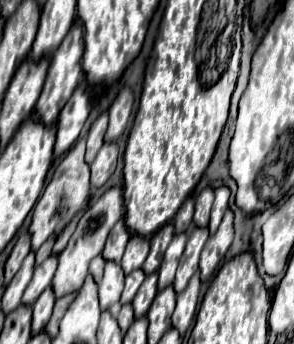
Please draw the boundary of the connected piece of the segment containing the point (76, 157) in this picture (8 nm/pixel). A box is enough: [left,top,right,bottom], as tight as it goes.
[30,138,90,252]

